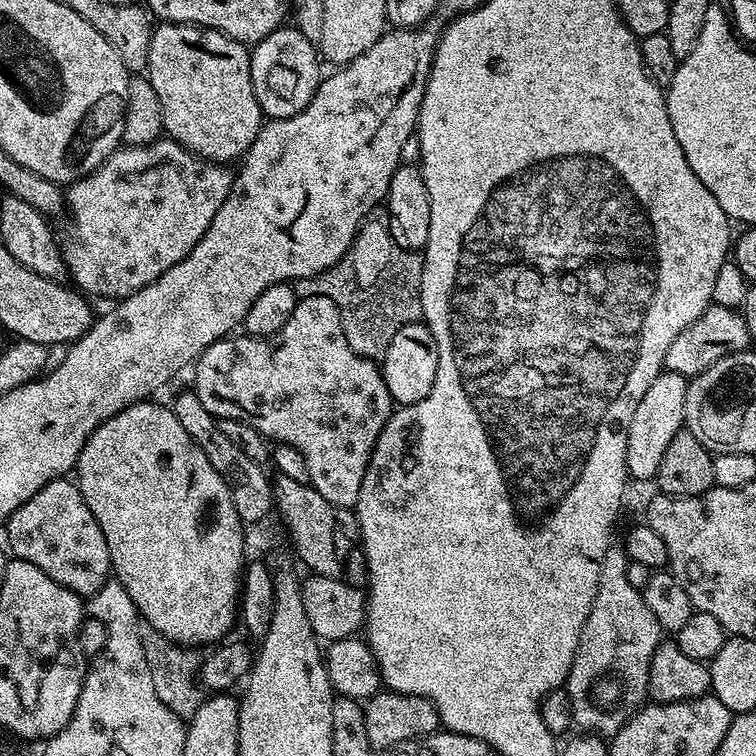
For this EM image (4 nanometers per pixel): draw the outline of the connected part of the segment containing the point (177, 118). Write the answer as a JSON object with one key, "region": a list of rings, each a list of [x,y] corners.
{"region":[[[160,22],[152,29],[146,75],[150,86],[154,86],[154,94],[158,94],[158,102],[162,102],[167,139],[177,140],[192,155],[228,166],[244,157],[254,138],[258,138],[262,113],[258,98],[254,98],[254,86],[250,82],[250,52],[245,45],[213,28]]]}

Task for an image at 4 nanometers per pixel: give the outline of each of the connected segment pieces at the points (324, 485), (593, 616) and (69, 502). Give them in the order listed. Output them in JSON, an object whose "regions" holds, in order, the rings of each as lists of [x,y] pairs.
{"regions":[[[[306,296],[297,299],[290,322],[273,336],[232,334],[215,340],[194,361],[198,399],[210,414],[220,420],[237,420],[254,426],[264,439],[276,444],[294,446],[310,470],[310,485],[339,508],[355,509],[362,478],[366,478],[374,446],[394,411],[390,390],[386,390],[384,373],[375,360],[367,360],[350,350],[342,330],[338,306],[325,296]]],[[[610,546],[606,550],[606,554],[600,563],[600,573],[598,574],[598,594],[594,594],[594,606],[590,610],[590,614],[586,618],[586,626],[582,626],[582,638],[578,642],[578,650],[574,654],[574,662],[570,674],[566,677],[566,691],[570,702],[572,703],[572,723],[584,734],[595,734],[601,738],[611,738],[615,736],[617,730],[631,718],[636,711],[643,708],[649,699],[648,683],[650,682],[650,658],[654,658],[654,650],[658,650],[658,646],[662,642],[662,630],[658,626],[658,618],[654,618],[654,614],[646,606],[644,594],[638,590],[634,590],[634,586],[630,586],[630,582],[626,579],[626,566],[628,565],[628,556],[624,552],[623,547]]],[[[71,479],[51,480],[49,484],[42,486],[42,490],[34,494],[34,498],[22,502],[22,506],[14,510],[6,525],[6,531],[8,531],[8,544],[12,547],[11,555],[15,559],[38,566],[42,574],[50,574],[54,582],[74,590],[74,594],[78,594],[81,598],[93,596],[98,590],[102,590],[102,586],[110,579],[112,563],[110,550],[106,550],[106,538],[102,538],[102,530],[94,514],[90,514],[90,506],[86,506],[79,487]]]]}

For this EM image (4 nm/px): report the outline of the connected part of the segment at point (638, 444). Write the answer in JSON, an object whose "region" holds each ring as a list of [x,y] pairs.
{"region":[[[664,370],[654,378],[654,382],[650,382],[646,394],[642,394],[642,402],[638,402],[634,418],[630,418],[630,430],[626,438],[626,466],[633,481],[655,481],[658,466],[662,466],[662,454],[666,454],[666,446],[670,446],[674,434],[684,428],[688,381],[687,376]]]}

